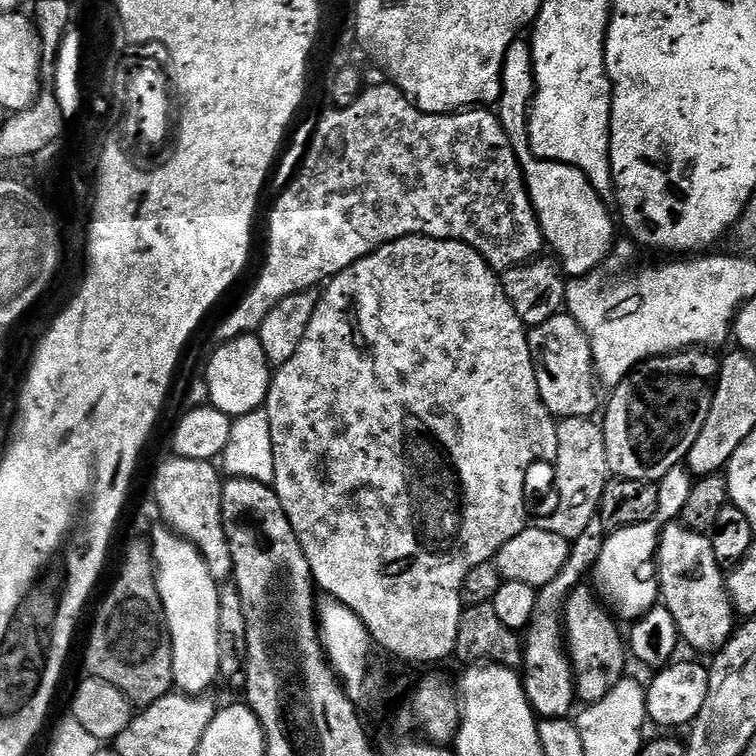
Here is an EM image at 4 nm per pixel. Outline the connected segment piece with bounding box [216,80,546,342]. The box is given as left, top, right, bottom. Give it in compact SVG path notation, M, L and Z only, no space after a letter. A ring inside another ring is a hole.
M516 80L508 88L508 97L504 100L504 109L500 112L500 120L492 112L487 112L484 106L476 106L471 110L457 110L447 114L438 112L424 112L417 108L395 84L383 82L373 88L365 87L360 95L351 104L343 105L333 116L328 116L324 124L316 128L316 137L308 148L308 157L300 168L300 173L292 180L292 185L281 194L268 216L268 257L264 260L264 269L260 277L252 284L252 289L240 300L240 305L221 322L216 328L217 341L232 340L236 336L246 336L255 333L260 324L286 298L290 298L299 292L307 292L315 289L315 284L323 285L325 282L337 276L342 270L346 270L354 262L358 262L364 256L371 256L376 249L391 240L401 240L404 236L429 236L435 240L460 240L476 252L480 253L489 264L500 270L516 268L519 264L527 264L539 257L545 250L546 241L544 231L540 229L540 219L536 217L532 199L528 196L528 186L524 177L524 160L516 153L504 124L512 124L515 120L523 121L530 108L530 88L522 81Z

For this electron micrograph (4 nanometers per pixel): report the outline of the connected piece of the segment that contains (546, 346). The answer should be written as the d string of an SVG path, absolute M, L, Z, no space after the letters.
M567 314L551 316L529 331L528 345L536 365L536 385L540 391L540 400L549 417L560 420L579 416L595 417L598 372L594 367L592 342L580 328L579 322Z

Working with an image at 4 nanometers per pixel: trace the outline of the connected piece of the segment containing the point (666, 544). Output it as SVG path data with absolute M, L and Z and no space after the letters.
M669 526L663 529L660 537L658 549L659 592L668 592L668 601L663 604L672 604L670 615L676 612L676 616L680 616L680 624L676 630L684 628L684 633L679 635L679 639L683 640L685 636L688 636L683 643L689 649L715 654L731 639L738 624L738 616L732 607L732 599L728 597L726 576L722 571L720 561L716 559L711 539L703 531L693 530L687 526L676 527Z

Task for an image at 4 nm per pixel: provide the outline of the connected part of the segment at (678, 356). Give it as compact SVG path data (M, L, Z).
M700 350L669 352L667 356L653 356L645 360L632 375L626 377L618 387L611 389L612 401L608 413L602 419L604 445L608 455L608 467L617 477L626 480L660 482L667 472L675 470L688 459L712 405L712 391L716 388L717 373L704 368L704 356Z

